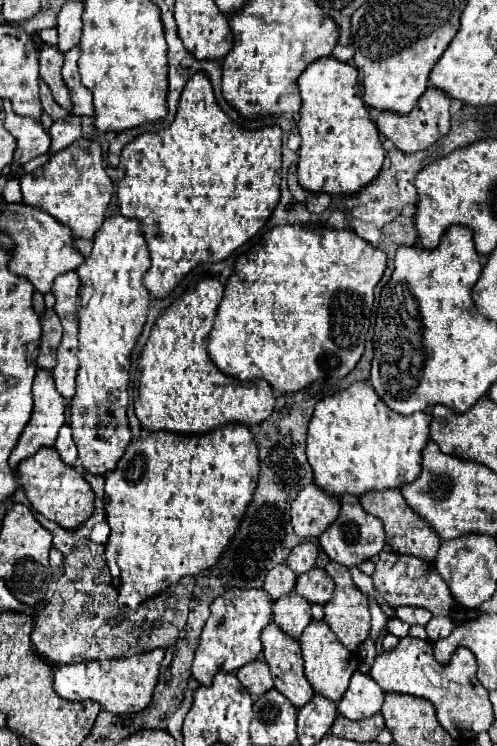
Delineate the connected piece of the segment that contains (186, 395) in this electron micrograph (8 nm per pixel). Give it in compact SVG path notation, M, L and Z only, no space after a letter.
M208 277L190 287L156 321L148 343L140 355L140 387L136 397L136 417L150 431L172 431L178 435L208 433L220 425L258 425L274 411L274 393L264 379L250 383L226 377L210 359L206 343L220 305L224 287L216 277Z

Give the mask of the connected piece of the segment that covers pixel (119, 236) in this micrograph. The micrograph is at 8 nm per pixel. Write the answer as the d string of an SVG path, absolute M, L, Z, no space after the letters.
M122 215L104 221L102 229L94 237L94 247L84 265L78 267L80 275L80 295L78 295L78 317L80 317L80 369L76 377L76 395L70 405L70 427L72 437L78 447L78 463L84 471L92 475L106 475L114 471L130 443L130 427L126 417L128 405L128 371L130 355L142 333L148 317L150 293L142 285L142 277L150 267L150 255L146 241L142 239L140 223L136 219L126 219Z

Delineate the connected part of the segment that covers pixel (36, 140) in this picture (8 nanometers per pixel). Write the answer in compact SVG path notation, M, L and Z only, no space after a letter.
M4 101L4 111L6 111L4 127L14 135L16 143L18 143L16 153L14 153L14 161L18 165L24 165L26 161L48 153L50 137L38 119L28 119L28 117L16 115L8 101Z

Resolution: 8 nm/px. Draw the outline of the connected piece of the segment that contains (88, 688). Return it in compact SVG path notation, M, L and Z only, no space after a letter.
M154 649L134 657L64 665L64 667L58 667L54 673L54 691L68 701L92 699L110 713L138 713L152 699L152 691L160 675L162 659L164 659L164 649Z

